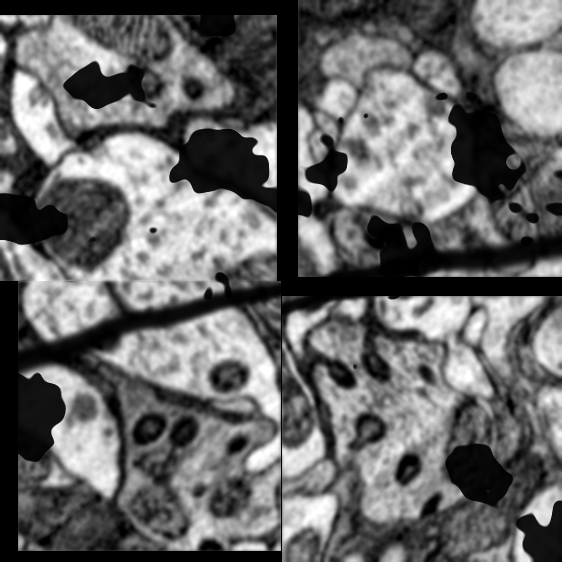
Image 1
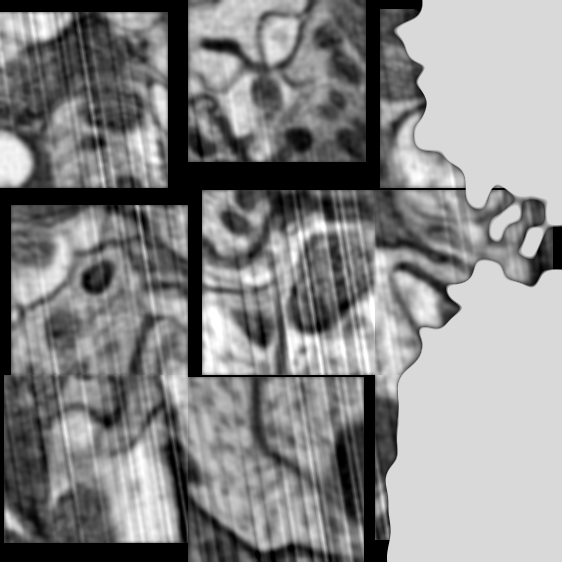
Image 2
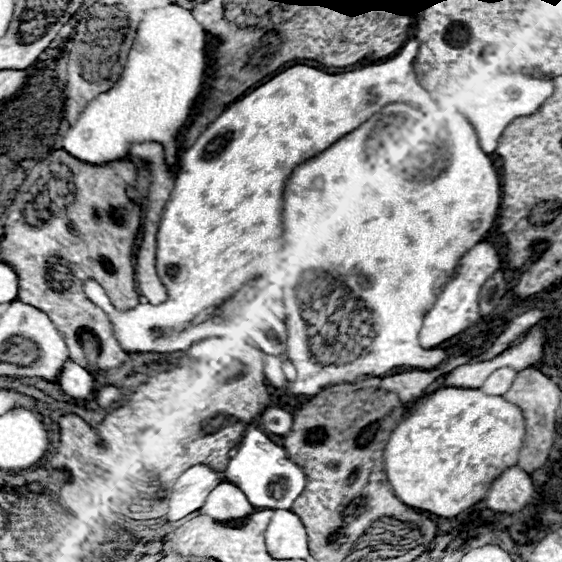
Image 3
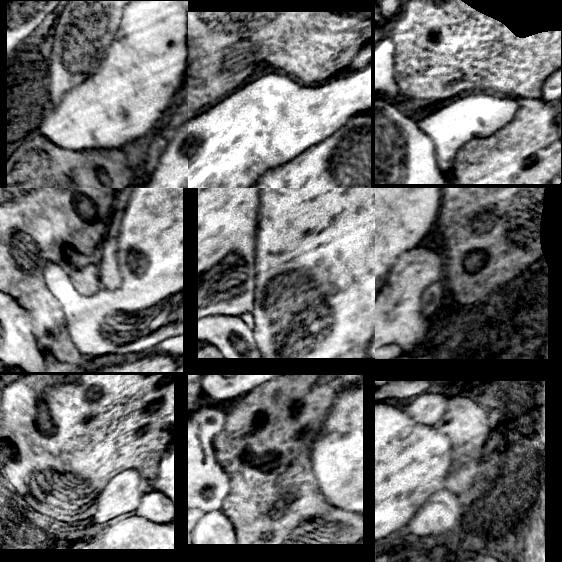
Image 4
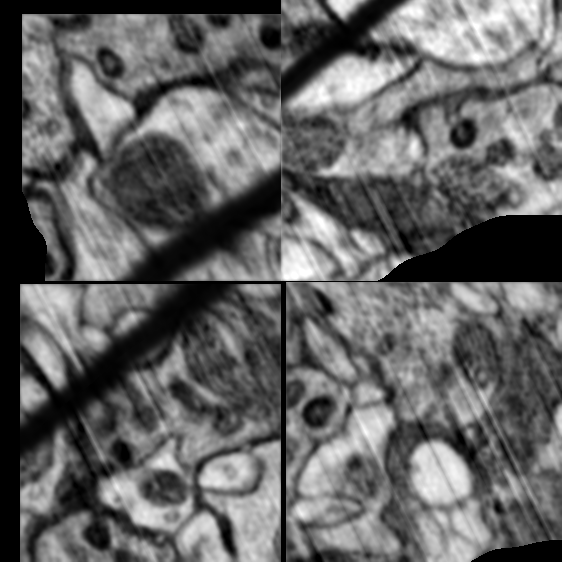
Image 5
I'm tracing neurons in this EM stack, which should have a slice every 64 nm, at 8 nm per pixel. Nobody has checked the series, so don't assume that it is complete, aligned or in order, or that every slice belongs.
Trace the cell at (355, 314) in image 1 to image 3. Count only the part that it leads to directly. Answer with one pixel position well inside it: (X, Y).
(383, 207)

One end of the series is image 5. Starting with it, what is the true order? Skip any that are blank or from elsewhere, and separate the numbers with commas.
5, 2, 3, 4, 1

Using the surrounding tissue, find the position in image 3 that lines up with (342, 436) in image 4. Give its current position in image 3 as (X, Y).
(408, 433)

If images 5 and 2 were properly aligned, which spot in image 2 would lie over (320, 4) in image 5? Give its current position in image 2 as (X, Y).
(256, 556)

